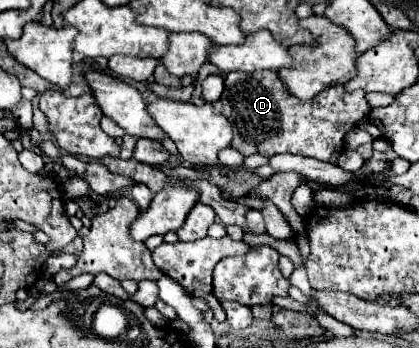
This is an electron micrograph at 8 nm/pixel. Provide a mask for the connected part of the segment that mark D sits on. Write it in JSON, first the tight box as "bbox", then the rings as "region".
{"bbox":[221,71,371,165],"region":[[[275,71],[229,73],[225,77],[221,105],[223,115],[233,125],[233,147],[243,155],[259,153],[271,157],[277,153],[293,153],[333,165],[337,165],[337,157],[343,151],[345,133],[371,111],[363,91],[345,95],[343,101],[343,87],[327,87],[327,91],[321,91],[311,101],[301,101],[287,91]]]}

